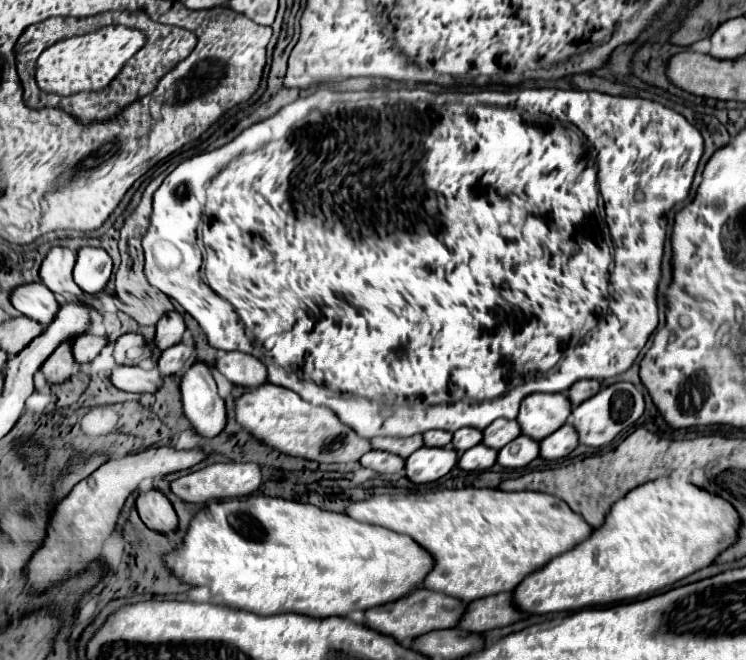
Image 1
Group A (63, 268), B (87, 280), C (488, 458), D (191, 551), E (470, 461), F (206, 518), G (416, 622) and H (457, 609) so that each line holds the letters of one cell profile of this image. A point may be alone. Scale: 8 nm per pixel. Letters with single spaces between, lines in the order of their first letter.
A
B
C E
D F
G H

